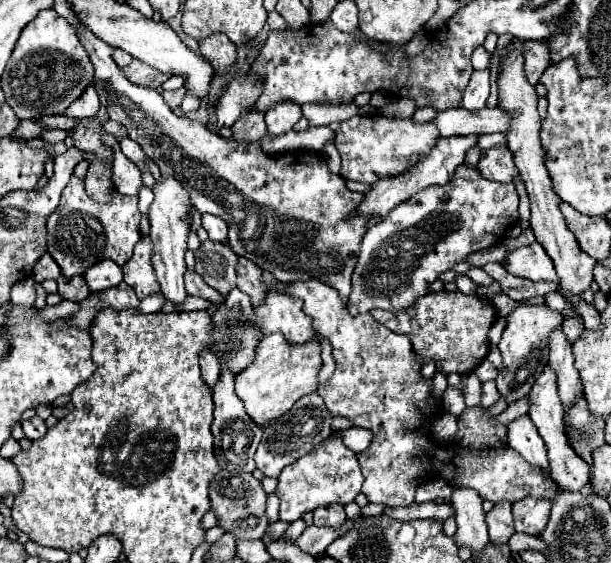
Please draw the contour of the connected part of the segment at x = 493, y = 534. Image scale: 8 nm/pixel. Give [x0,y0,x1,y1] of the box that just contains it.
[486,501,514,545]

